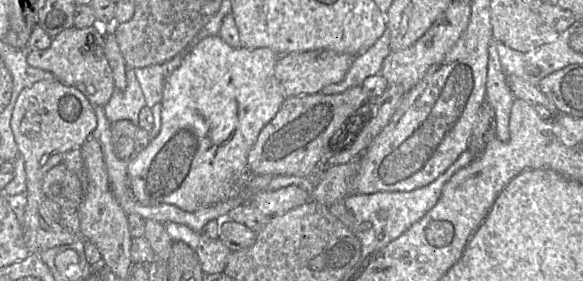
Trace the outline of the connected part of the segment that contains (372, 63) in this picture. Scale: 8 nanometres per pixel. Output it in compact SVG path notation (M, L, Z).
M386 28L382 36L369 49L355 56L341 82L325 86L321 92L326 95L333 95L342 93L354 86L361 86L367 77L381 72L384 59L390 52L390 32Z

